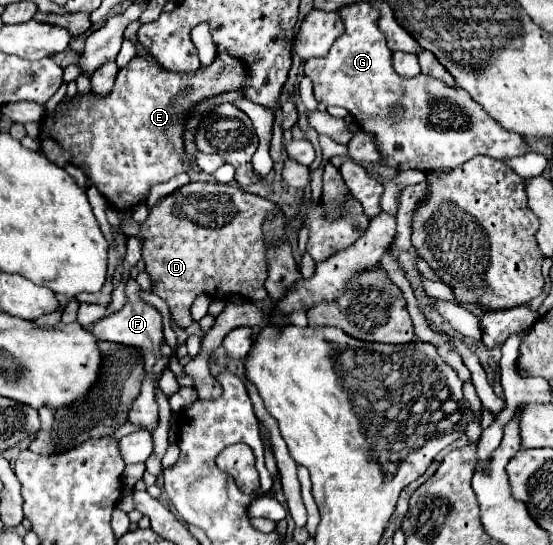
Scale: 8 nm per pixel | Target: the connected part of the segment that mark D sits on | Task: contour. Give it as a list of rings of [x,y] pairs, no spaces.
[[[188,183],[152,207],[142,225],[132,218],[124,221],[122,231],[128,237],[138,235],[144,239],[142,259],[146,263],[146,271],[154,279],[154,293],[168,303],[174,323],[178,327],[188,327],[188,309],[200,293],[208,293],[218,299],[226,299],[226,295],[244,295],[250,301],[260,301],[268,295],[264,289],[264,281],[268,277],[268,245],[264,241],[262,227],[272,213],[278,213],[276,209],[278,205],[274,201],[242,191],[234,185]]]

